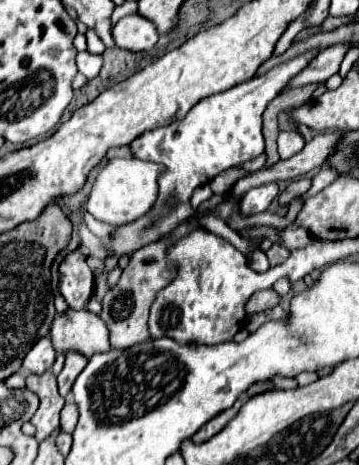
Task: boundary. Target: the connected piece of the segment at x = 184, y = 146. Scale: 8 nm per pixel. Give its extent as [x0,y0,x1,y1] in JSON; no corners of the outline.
[107,50,317,256]

